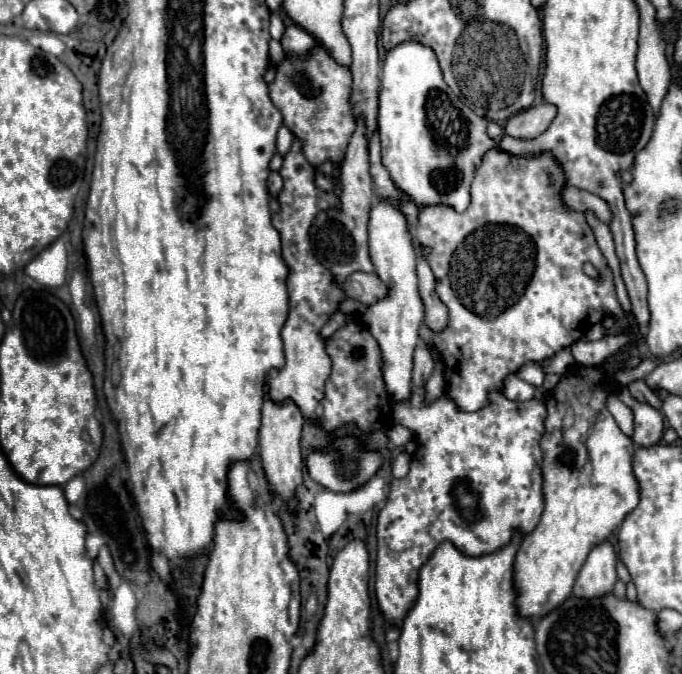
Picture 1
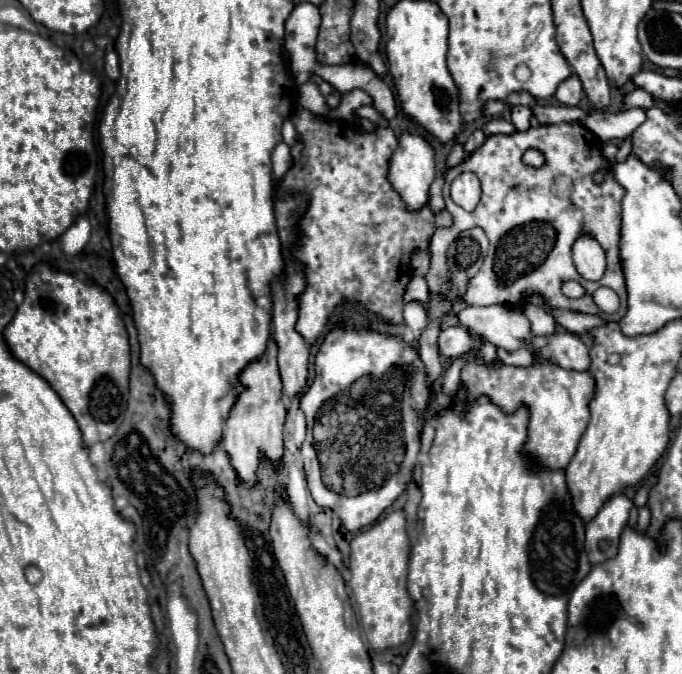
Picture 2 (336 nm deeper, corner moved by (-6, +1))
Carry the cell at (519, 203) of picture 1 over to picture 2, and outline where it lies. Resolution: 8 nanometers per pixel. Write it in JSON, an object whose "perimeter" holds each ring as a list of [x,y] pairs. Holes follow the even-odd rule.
{"perimeter":[[[560,123],[560,125],[540,125],[540,127],[530,127],[528,131],[520,133],[512,133],[512,135],[492,135],[486,139],[486,143],[476,149],[466,161],[462,161],[460,165],[448,169],[446,173],[446,181],[442,187],[444,193],[444,201],[446,201],[446,209],[452,213],[454,217],[454,225],[450,229],[436,229],[436,233],[430,239],[430,269],[426,273],[426,281],[428,281],[428,289],[432,295],[448,295],[452,291],[452,277],[450,277],[450,257],[448,257],[448,247],[452,245],[452,241],[470,227],[482,227],[484,233],[488,235],[490,241],[490,255],[488,259],[482,263],[480,271],[468,279],[466,291],[462,293],[462,301],[470,303],[470,305],[504,305],[504,307],[522,307],[528,299],[530,293],[540,293],[546,301],[546,305],[550,309],[568,309],[568,311],[578,311],[578,313],[594,313],[600,315],[606,321],[620,321],[626,315],[626,283],[624,283],[624,275],[622,275],[622,267],[620,267],[620,197],[624,195],[624,189],[620,189],[620,185],[616,185],[616,181],[612,181],[610,175],[610,167],[606,167],[606,181],[602,183],[602,187],[592,183],[592,173],[594,169],[606,167],[606,161],[602,159],[600,153],[600,139],[596,135],[592,135],[584,125],[580,123]],[[528,149],[540,149],[546,155],[546,165],[540,169],[528,167],[522,163],[522,153]],[[464,171],[472,171],[478,175],[480,183],[482,183],[482,197],[478,207],[468,213],[462,207],[458,207],[452,199],[450,199],[450,183],[454,181],[454,177],[458,177]],[[586,231],[592,237],[596,237],[596,241],[602,245],[602,249],[606,251],[608,257],[608,267],[606,273],[600,281],[586,281],[578,275],[574,263],[572,263],[572,243],[576,241],[576,237]],[[564,281],[578,281],[584,289],[586,295],[580,299],[568,299],[560,289]],[[598,287],[612,287],[618,297],[620,297],[620,309],[612,315],[604,313],[598,309],[598,305],[592,299],[592,291],[596,291]]]}

